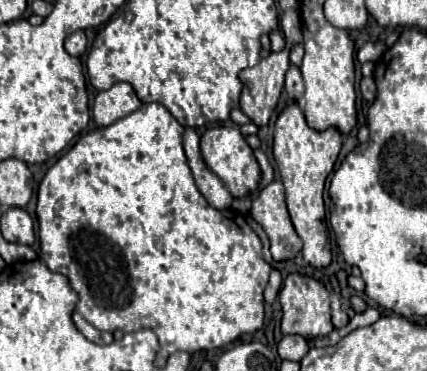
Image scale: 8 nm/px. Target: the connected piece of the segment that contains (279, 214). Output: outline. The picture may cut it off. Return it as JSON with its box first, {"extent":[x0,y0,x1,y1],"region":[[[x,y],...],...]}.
{"extent":[251,180,301,262],"region":[[[279,180],[271,182],[261,194],[253,200],[251,216],[261,224],[265,234],[269,236],[269,250],[275,262],[291,260],[301,252],[301,238],[297,236],[293,222],[289,218],[283,194],[283,184]]]}

